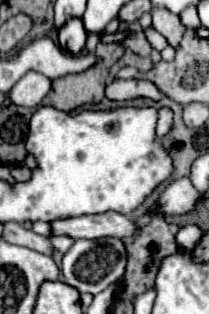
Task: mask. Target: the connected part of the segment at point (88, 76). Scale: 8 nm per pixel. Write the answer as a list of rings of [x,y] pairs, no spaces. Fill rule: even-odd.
[[[99,43],[95,55],[97,63],[87,71],[53,79],[53,87],[41,101],[41,105],[51,105],[61,111],[73,111],[85,103],[99,103],[105,95],[105,85],[111,67],[123,55],[123,45]]]

